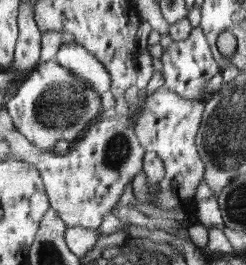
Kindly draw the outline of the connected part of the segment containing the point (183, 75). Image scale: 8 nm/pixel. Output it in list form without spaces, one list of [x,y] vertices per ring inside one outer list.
[[[201,26],[194,27],[186,40],[172,40],[163,51],[160,59],[163,61],[165,87],[178,93],[186,100],[205,101],[203,95],[205,86],[214,76],[222,73],[221,64],[214,58],[209,37],[206,36]]]

